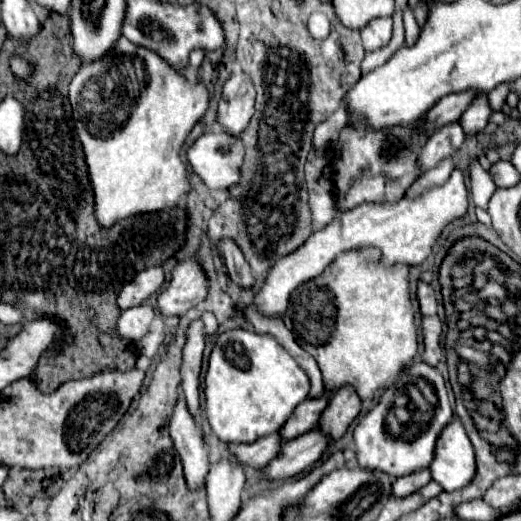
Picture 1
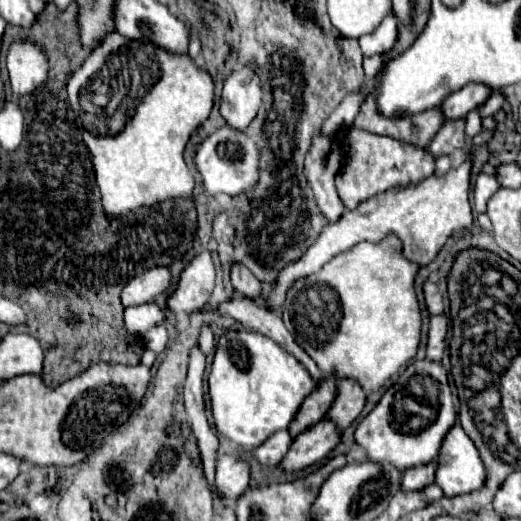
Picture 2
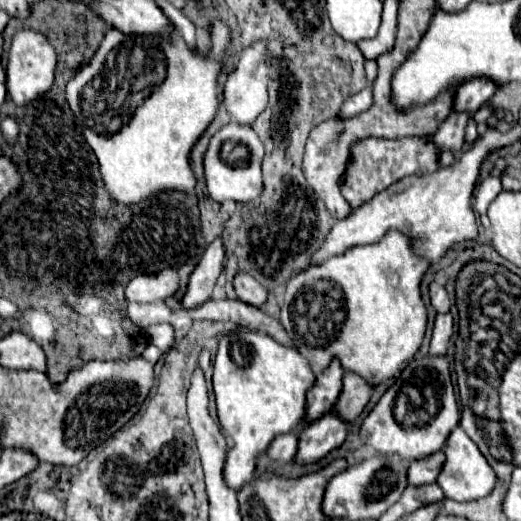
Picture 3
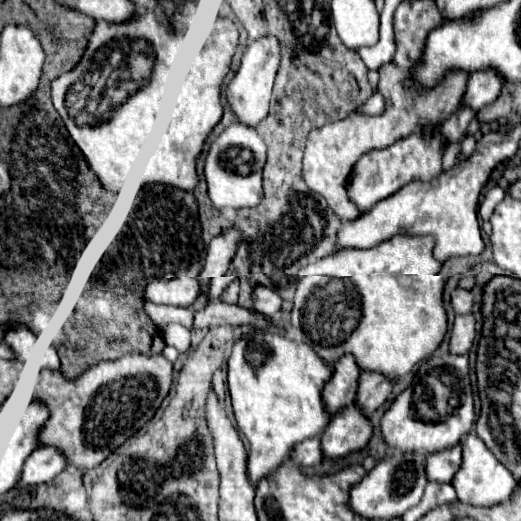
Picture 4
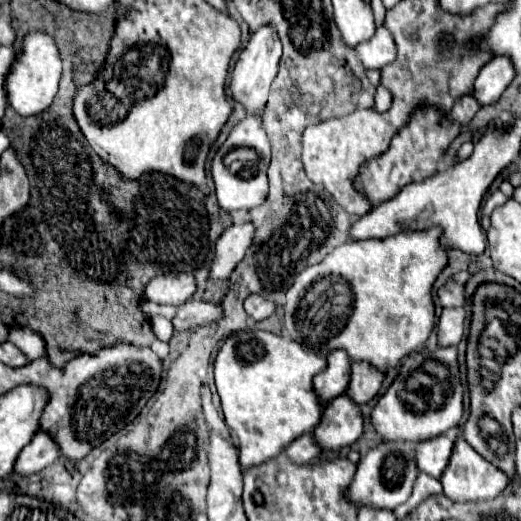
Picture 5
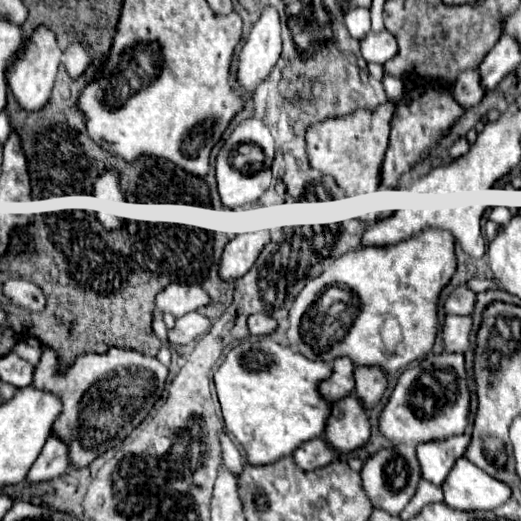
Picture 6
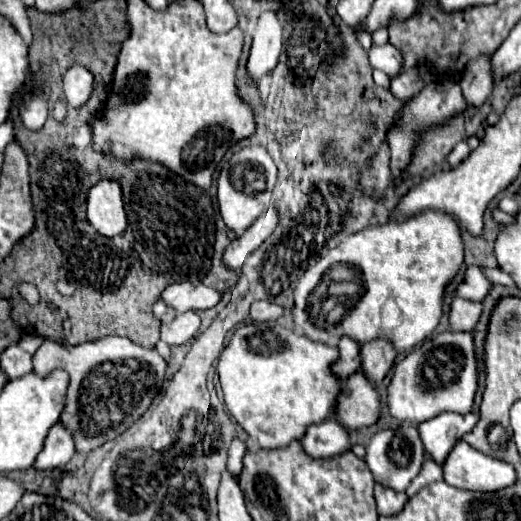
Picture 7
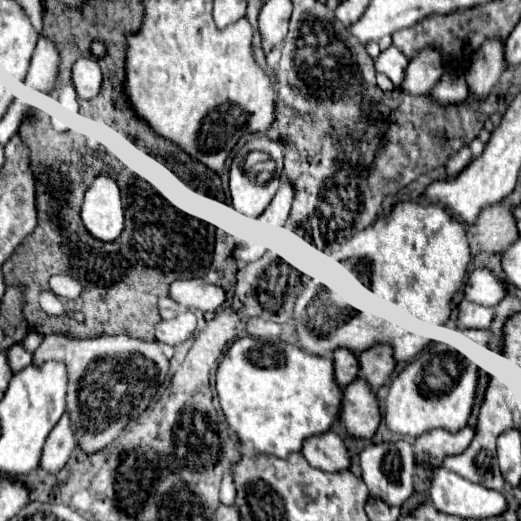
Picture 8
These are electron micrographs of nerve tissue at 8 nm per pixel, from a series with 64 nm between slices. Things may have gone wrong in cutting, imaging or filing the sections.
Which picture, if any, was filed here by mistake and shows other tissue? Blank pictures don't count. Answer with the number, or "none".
none

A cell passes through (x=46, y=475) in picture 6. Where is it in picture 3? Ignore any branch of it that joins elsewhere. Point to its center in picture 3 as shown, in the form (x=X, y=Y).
(x=14, y=465)

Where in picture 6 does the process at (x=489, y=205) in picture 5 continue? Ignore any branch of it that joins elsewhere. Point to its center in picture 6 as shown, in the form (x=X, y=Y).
(x=501, y=215)

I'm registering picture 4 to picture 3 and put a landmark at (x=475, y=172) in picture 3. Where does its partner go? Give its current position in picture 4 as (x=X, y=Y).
(x=475, y=176)

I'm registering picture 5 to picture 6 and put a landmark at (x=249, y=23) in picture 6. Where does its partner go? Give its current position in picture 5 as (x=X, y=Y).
(x=250, y=30)

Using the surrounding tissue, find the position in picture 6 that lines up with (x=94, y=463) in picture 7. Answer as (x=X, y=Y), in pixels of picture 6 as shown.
(x=97, y=468)

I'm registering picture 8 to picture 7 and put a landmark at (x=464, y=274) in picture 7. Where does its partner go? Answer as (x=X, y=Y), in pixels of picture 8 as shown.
(x=464, y=277)

